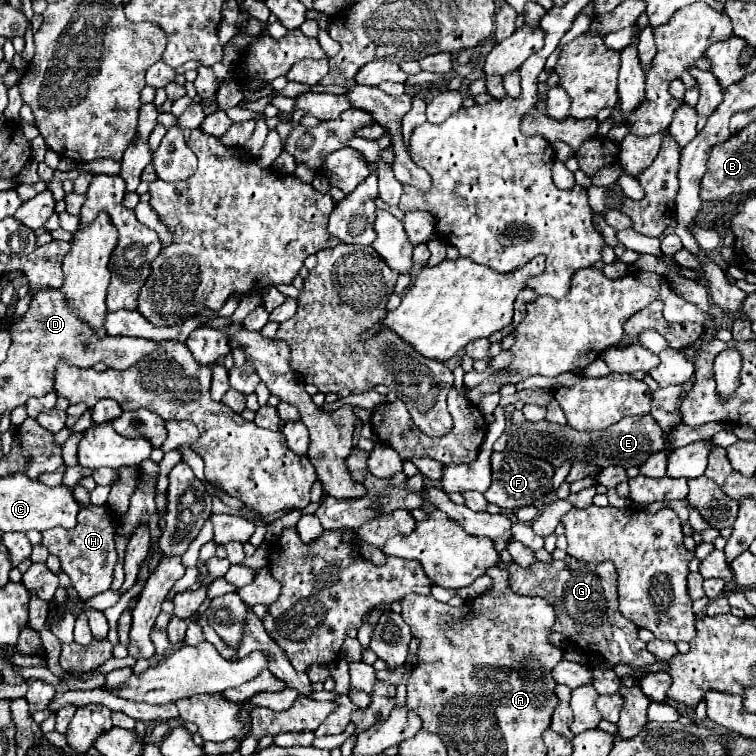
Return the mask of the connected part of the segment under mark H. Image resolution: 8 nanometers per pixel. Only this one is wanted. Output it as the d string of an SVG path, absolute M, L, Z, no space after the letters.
M80 504L78 524L72 530L52 528L42 532L42 544L48 548L50 554L58 556L62 562L62 570L70 576L78 596L88 600L98 592L104 592L111 587L114 578L114 567L118 561L118 554L114 548L114 532L118 526L118 516L112 514L108 506L92 506Z

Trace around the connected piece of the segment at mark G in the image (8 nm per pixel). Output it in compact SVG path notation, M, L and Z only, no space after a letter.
M572 556L552 562L534 562L528 568L516 562L500 562L510 578L508 586L512 592L522 596L542 596L554 610L556 620L552 632L566 636L586 654L600 656L608 668L624 662L632 668L654 664L656 658L646 650L646 644L638 638L638 628L618 612L618 592L616 592L616 568L612 562L588 564Z

